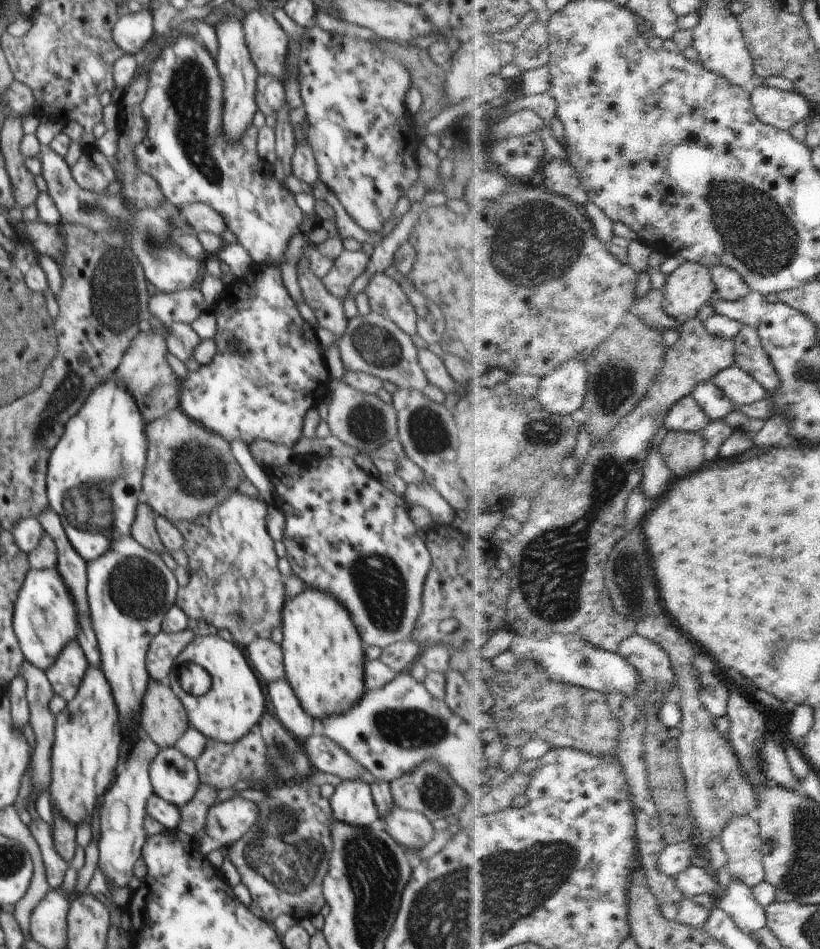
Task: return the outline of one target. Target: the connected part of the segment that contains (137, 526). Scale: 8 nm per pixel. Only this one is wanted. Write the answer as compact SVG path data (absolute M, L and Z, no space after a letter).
M141 499L136 506L136 518L134 518L134 526L131 527L131 536L141 546L159 555L165 548L156 532L155 516L150 506Z

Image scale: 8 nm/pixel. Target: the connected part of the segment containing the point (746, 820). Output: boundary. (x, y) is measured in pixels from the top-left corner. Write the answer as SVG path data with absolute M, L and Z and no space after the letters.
M734 816L734 820L730 820L726 824L726 829L721 837L721 843L729 858L729 874L733 878L744 880L746 884L750 884L750 888L756 888L762 882L767 881L764 855L765 842L762 839L761 832L761 823L754 820L752 816Z

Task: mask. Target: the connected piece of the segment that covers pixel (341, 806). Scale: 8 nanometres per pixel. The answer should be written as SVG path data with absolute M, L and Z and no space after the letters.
M342 779L329 799L335 819L352 826L371 826L379 821L370 786L362 780Z

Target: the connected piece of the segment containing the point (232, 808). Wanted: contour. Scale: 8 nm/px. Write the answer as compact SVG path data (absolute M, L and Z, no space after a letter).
M241 796L213 805L208 810L202 836L196 841L199 852L206 857L215 849L225 851L247 834L258 818L257 804Z

